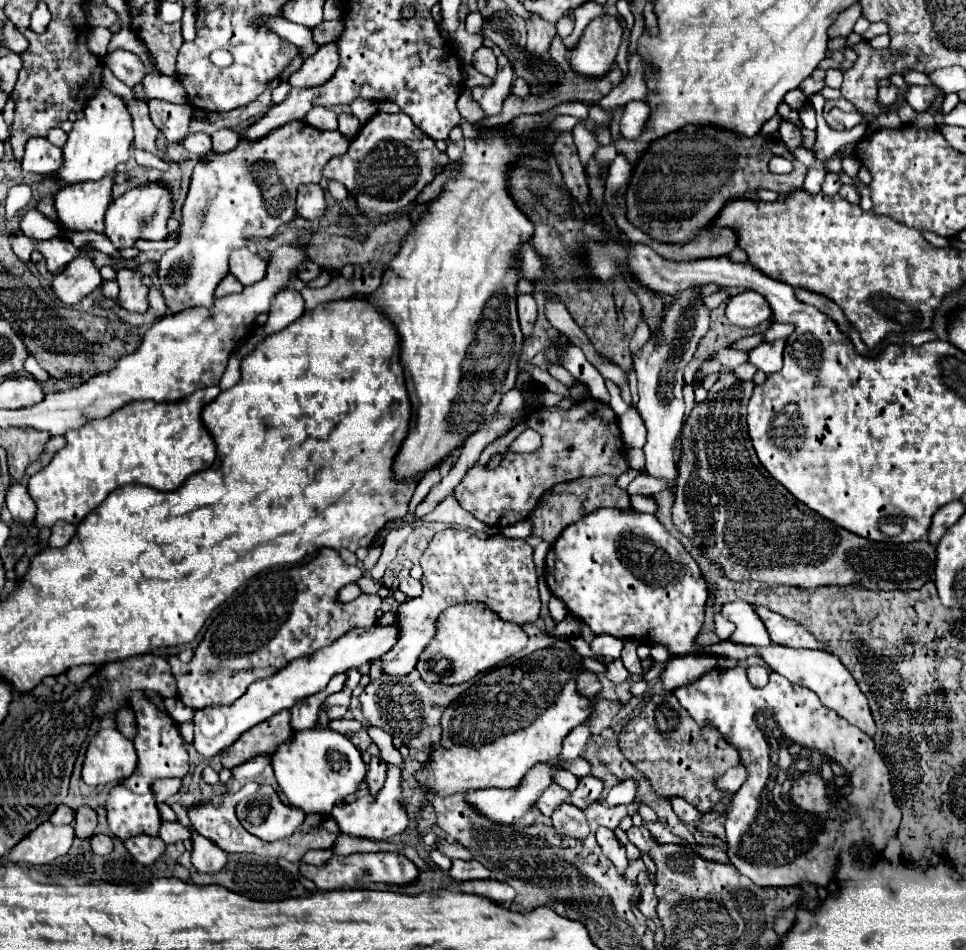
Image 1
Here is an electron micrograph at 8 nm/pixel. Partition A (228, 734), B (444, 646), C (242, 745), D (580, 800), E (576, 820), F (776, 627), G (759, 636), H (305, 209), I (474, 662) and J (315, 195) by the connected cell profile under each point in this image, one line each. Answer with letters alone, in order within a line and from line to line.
A
B I
C
D
E
F
G
H J

